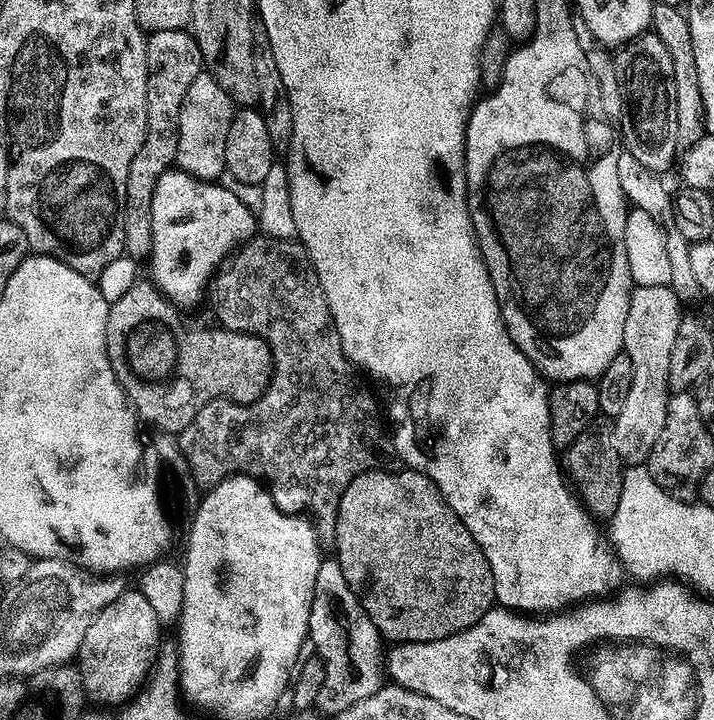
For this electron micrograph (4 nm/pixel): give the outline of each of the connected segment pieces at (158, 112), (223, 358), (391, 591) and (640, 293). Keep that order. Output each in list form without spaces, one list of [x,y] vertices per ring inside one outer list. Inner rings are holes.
[[[158,30],[147,37],[146,66],[146,138],[130,162],[130,174],[126,174],[126,202],[124,203],[124,251],[133,261],[152,255],[152,203],[154,186],[158,178],[166,174],[176,163],[178,154],[178,122],[182,102],[186,102],[186,90],[204,68],[204,59],[191,31]]]
[[[137,282],[131,284],[126,290],[126,294],[122,294],[122,298],[111,301],[108,309],[108,321],[106,322],[106,354],[110,358],[110,366],[116,375],[116,381],[122,386],[122,390],[126,394],[129,404],[132,405],[133,412],[141,421],[144,420],[152,428],[157,428],[160,434],[178,434],[182,430],[186,430],[186,426],[190,426],[190,422],[194,422],[194,418],[198,414],[198,410],[202,410],[202,406],[206,406],[208,400],[233,400],[235,404],[252,404],[259,398],[265,390],[268,389],[268,383],[272,377],[272,355],[270,354],[270,346],[266,346],[266,342],[257,336],[251,336],[248,332],[229,332],[226,328],[212,326],[212,329],[199,328],[196,324],[191,324],[186,317],[180,316],[181,309],[173,304],[155,283]]]
[[[377,470],[363,472],[346,486],[346,490],[340,496],[338,502],[338,514],[336,515],[336,543],[334,545],[334,559],[342,566],[342,574],[350,586],[350,590],[358,598],[362,610],[374,622],[374,626],[380,631],[381,637],[392,644],[417,644],[418,642],[438,642],[442,638],[450,638],[454,634],[464,632],[470,626],[478,623],[483,616],[496,604],[496,591],[494,590],[494,574],[490,570],[490,562],[486,562],[486,554],[474,542],[474,534],[466,530],[462,518],[450,510],[446,498],[434,486],[430,478],[426,478],[420,472],[411,470]]]
[[[671,286],[633,287],[630,306],[626,314],[624,327],[624,347],[622,349],[634,366],[634,382],[630,382],[630,395],[626,398],[622,410],[611,421],[614,450],[622,457],[625,465],[644,464],[654,450],[654,442],[662,434],[662,426],[666,426],[666,406],[670,395],[670,354],[674,351],[674,342],[678,340],[678,326],[682,315],[682,301],[676,297]]]

